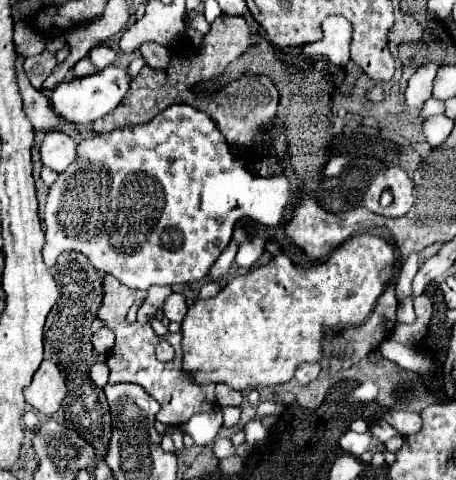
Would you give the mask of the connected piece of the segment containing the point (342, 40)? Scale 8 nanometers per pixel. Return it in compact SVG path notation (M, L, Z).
M328 17L324 21L324 39L304 47L304 57L322 55L334 65L346 65L350 61L352 25L344 17Z

